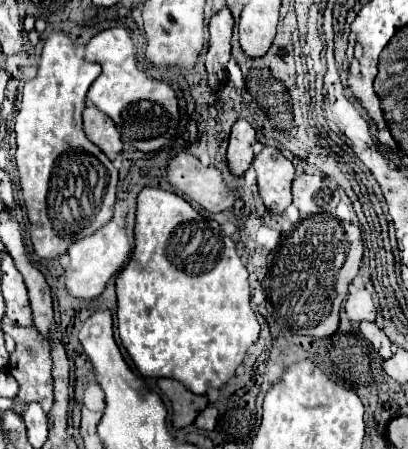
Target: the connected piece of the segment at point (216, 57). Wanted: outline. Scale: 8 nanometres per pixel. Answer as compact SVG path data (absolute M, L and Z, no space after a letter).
M224 7L218 15L210 19L210 45L206 51L206 71L208 71L208 85L212 91L218 89L216 83L216 69L222 63L230 61L230 41L232 41L232 27L234 19L228 7Z

